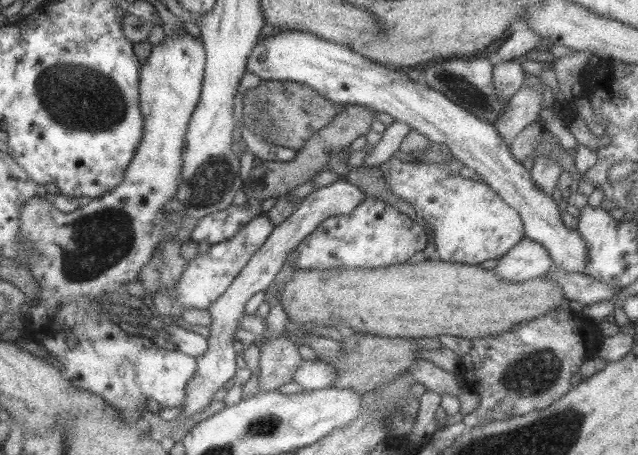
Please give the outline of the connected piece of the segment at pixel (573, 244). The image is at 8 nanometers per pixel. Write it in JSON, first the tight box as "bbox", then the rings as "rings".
{"bbox":[246,30,587,273],"rings":[[[286,30],[277,35],[267,36],[263,41],[258,41],[256,47],[249,54],[246,71],[255,74],[260,81],[294,81],[311,87],[318,95],[325,97],[328,101],[341,103],[343,105],[356,104],[373,109],[374,112],[384,113],[391,116],[395,122],[407,124],[409,128],[425,136],[429,143],[443,143],[451,151],[451,155],[475,171],[480,179],[485,182],[511,209],[514,209],[521,218],[523,224],[523,235],[531,241],[543,246],[554,266],[571,273],[581,273],[585,267],[585,255],[587,246],[576,228],[567,228],[563,224],[560,212],[555,201],[549,194],[545,194],[533,184],[530,171],[517,162],[509,152],[508,144],[497,134],[497,128],[493,124],[480,120],[469,114],[455,103],[449,101],[440,91],[435,91],[427,86],[423,80],[415,81],[408,79],[402,70],[385,67],[374,63],[361,54],[350,50],[350,47],[337,43],[327,42],[315,35],[303,31]]]}

